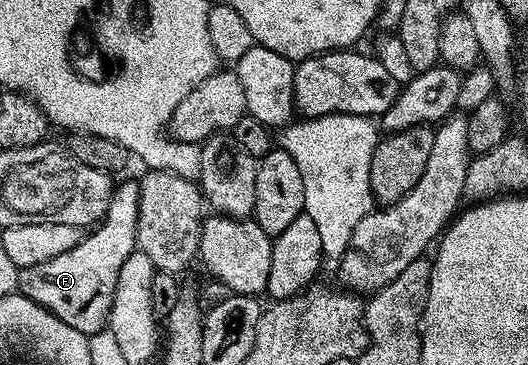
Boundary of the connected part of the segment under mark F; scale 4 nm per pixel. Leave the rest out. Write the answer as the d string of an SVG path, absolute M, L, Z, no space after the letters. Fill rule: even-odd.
M137 179L119 183L114 189L106 215L97 227L89 234L83 235L82 241L72 246L72 250L59 254L57 258L48 258L48 262L40 262L40 266L21 269L18 274L17 291L32 298L32 302L44 306L52 314L56 314L60 322L68 322L72 330L80 330L88 337L105 329L110 319L112 298L116 294L116 278L120 278L120 266L128 262L138 243L138 185Z

